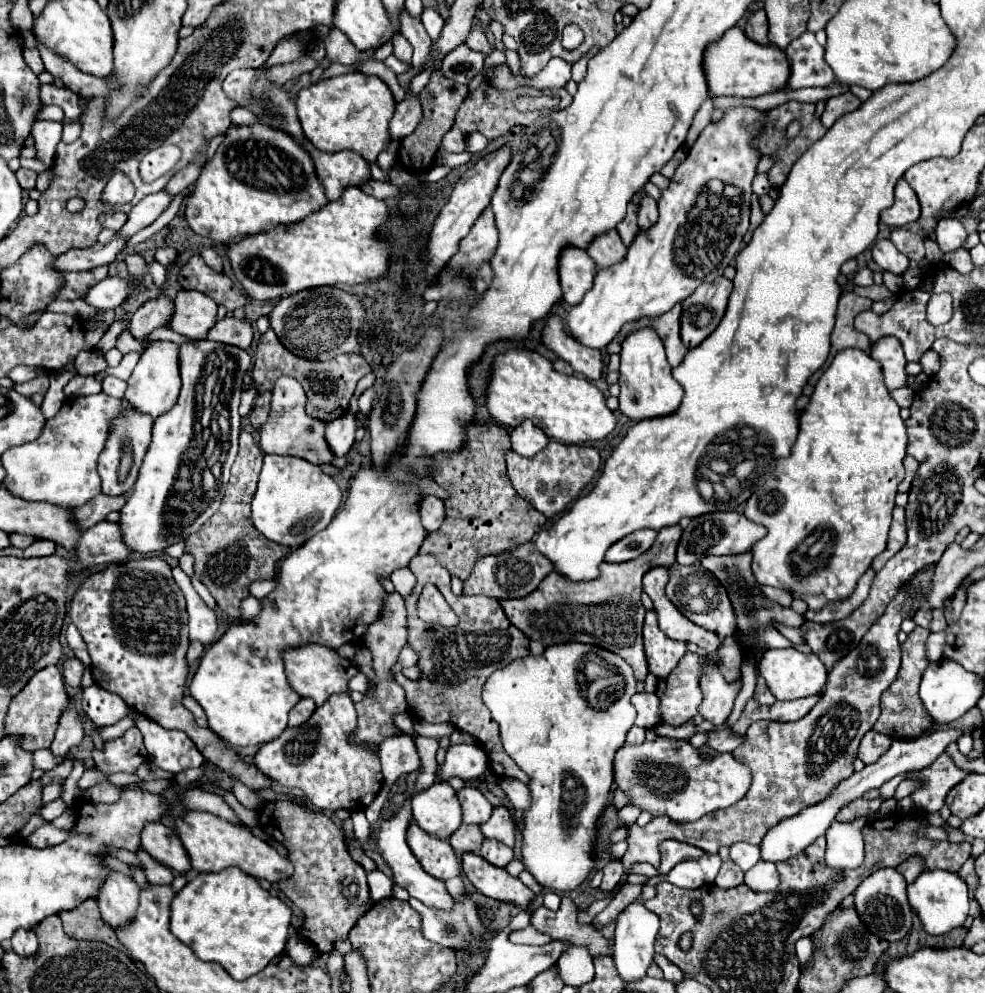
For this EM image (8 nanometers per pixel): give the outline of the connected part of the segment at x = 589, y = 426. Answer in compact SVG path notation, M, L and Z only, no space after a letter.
M517 346L517 348L509 348L507 354L497 354L491 366L491 376L489 376L489 384L487 384L487 392L485 392L485 406L489 410L489 414L503 426L519 426L525 418L531 418L531 422L535 426L539 426L549 438L555 438L559 442L565 444L585 444L585 442L593 442L593 440L601 440L605 438L617 424L613 412L605 406L605 398L603 394L597 390L595 384L591 384L585 378L579 376L565 376L561 372L557 372L553 368L553 362L547 360L545 356L541 356L535 350Z

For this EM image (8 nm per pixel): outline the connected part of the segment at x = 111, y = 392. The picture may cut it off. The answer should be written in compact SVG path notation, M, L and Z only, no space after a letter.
M105 376L103 378L103 390L107 396L113 396L113 398L121 398L125 394L125 388L127 384L115 376Z

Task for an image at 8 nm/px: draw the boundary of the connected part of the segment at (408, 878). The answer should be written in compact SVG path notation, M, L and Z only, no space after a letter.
M409 800L405 802L405 806L391 818L387 820L375 834L373 838L377 838L377 844L379 844L379 852L383 854L385 862L391 866L393 870L393 880L397 886L405 888L413 898L419 898L425 906L429 908L435 908L435 910L445 910L445 912L451 912L455 902L451 898L451 894L447 892L445 888L445 882L439 880L439 878L433 878L429 876L421 864L417 862L417 858L413 856L413 852L409 850L407 846L407 840L405 840L405 832L407 832L407 826L409 826L409 820L411 820L411 812L409 812Z

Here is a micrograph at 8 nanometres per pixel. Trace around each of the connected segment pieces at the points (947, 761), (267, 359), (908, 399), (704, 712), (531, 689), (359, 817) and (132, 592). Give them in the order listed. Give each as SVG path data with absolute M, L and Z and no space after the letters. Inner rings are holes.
M943 752L933 764L921 770L905 772L907 780L919 782L919 788L911 794L911 800L917 808L925 812L937 812L943 806L947 792L959 784L969 772L953 764L953 760Z
M269 328L265 334L261 334L259 338L259 346L257 346L257 354L255 354L255 362L253 362L253 382L259 384L259 396L253 404L253 410L249 414L249 422L253 428L261 428L267 422L269 416L269 402L271 402L271 392L273 392L273 384L279 376L291 376L295 378L305 394L307 394L307 414L313 418L319 418L323 422L335 420L339 416L343 416L349 408L349 400L353 396L355 384L371 372L369 362L363 356L349 356L349 354L339 354L329 362L309 362L305 358L299 358L295 354L291 354L275 336L275 332Z
M897 388L897 390L893 390L891 392L891 398L901 406L901 408L909 408L911 406L911 402L913 402L913 390L909 390L909 388Z
M713 654L711 661L703 666L703 676L701 676L703 704L699 708L699 714L713 726L721 726L727 720L733 702L741 692L741 686L743 686L741 676L733 682L725 680L721 666L717 662L717 654Z
M565 642L547 646L541 656L529 654L525 658L513 660L501 670L495 670L483 686L483 704L489 708L493 720L501 728L501 742L505 752L531 778L529 788L533 800L529 810L525 812L523 864L541 886L563 892L573 890L583 882L583 878L589 876L593 868L591 852L595 842L595 824L607 804L607 794L613 784L613 756L617 748L625 744L625 736L635 722L635 708L631 704L631 696L637 692L635 684L637 680L633 676L633 670L617 654L581 642ZM587 652L593 652L605 662L617 666L617 672L625 678L623 696L607 710L591 708L587 698L583 698L579 692L577 664L579 656Z
M353 812L351 814L351 820L355 822L355 836L365 842L365 844L371 844L371 828L369 828L369 822L365 818L365 812Z
M147 556L141 560L111 564L101 572L93 572L73 594L71 622L79 628L87 644L87 650L91 656L91 668L93 668L91 674L99 686L107 688L109 692L119 694L133 710L145 714L157 724L165 728L183 730L189 738L193 738L195 746L205 756L205 760L217 764L229 774L235 774L251 790L271 786L271 780L261 770L257 770L253 764L243 762L241 756L235 754L231 748L225 748L209 728L199 728L193 714L181 704L183 694L185 694L187 674L189 674L189 666L185 660L185 654L189 648L187 610L185 610L185 596L173 580L171 566L161 556Z

